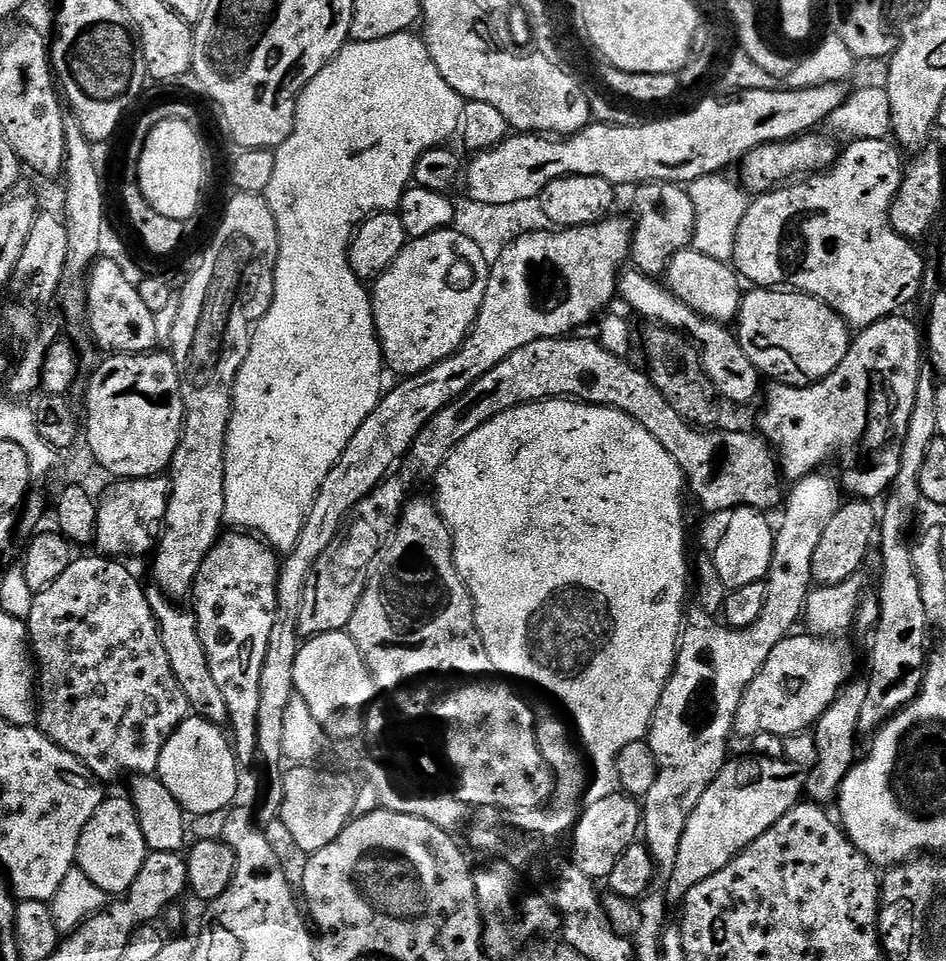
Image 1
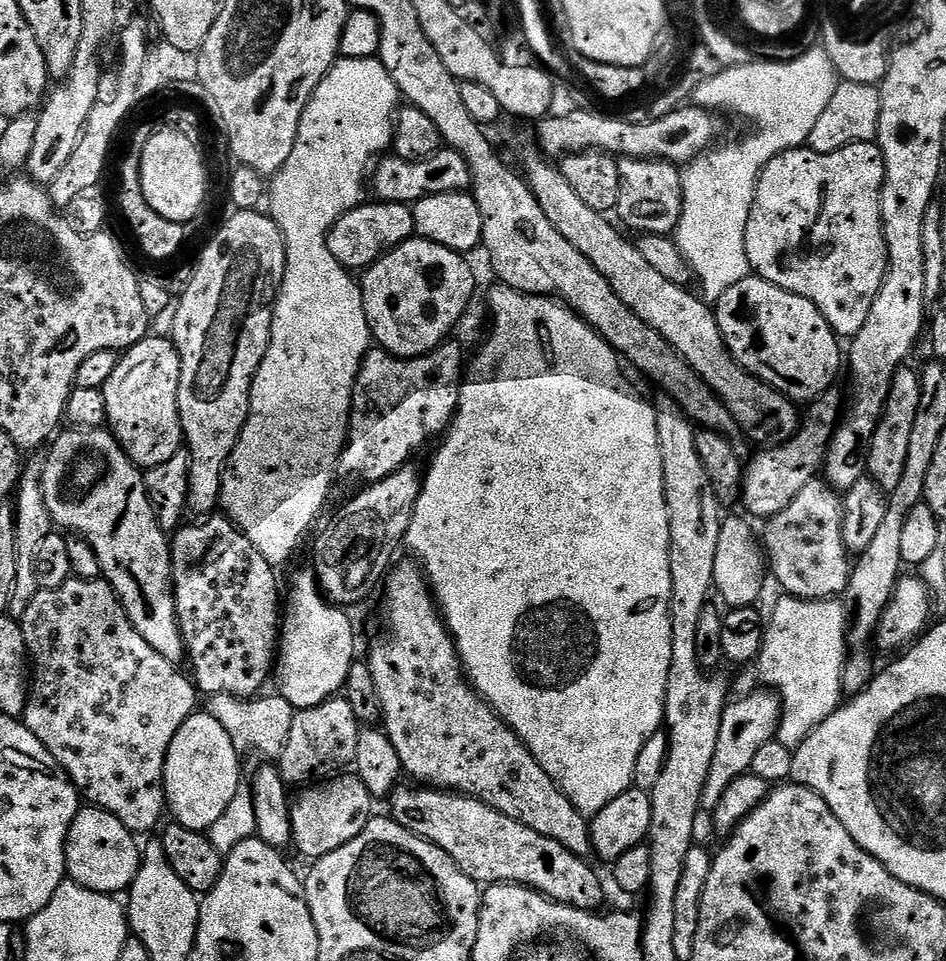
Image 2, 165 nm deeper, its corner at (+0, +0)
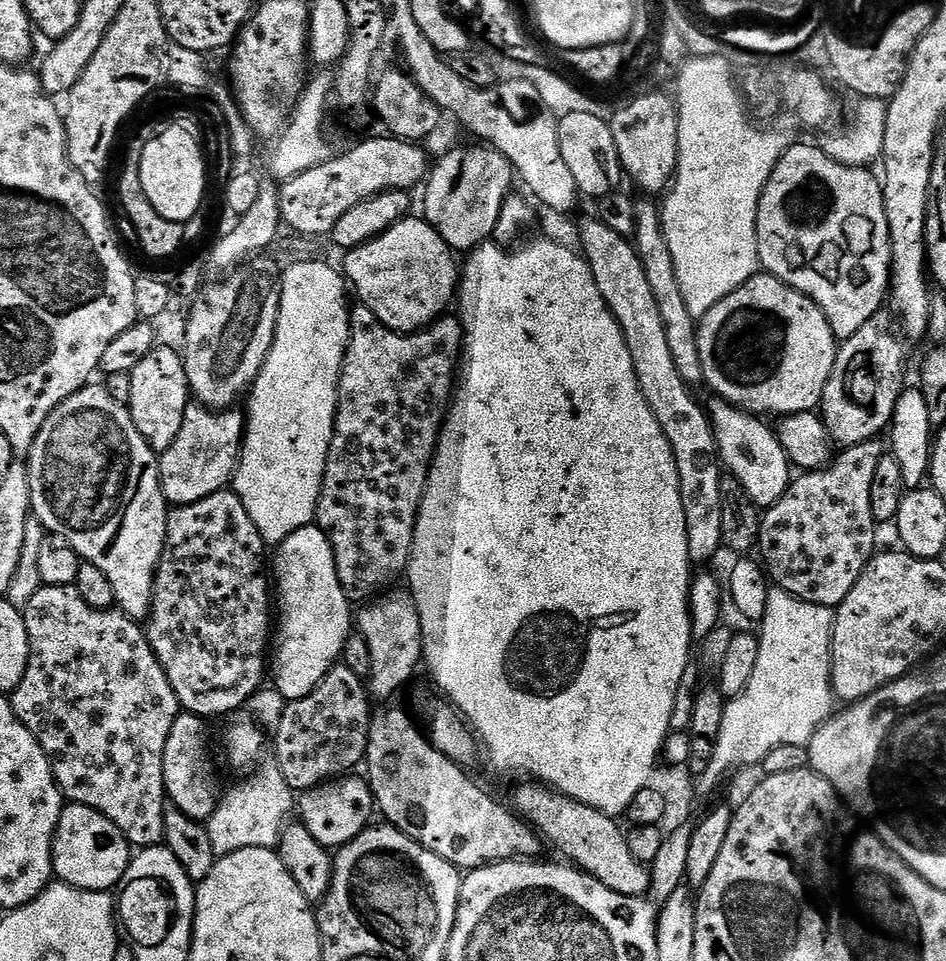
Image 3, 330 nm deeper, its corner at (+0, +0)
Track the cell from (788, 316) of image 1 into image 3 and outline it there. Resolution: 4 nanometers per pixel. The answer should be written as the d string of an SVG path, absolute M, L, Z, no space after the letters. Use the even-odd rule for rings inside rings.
M757 274L750 277L741 288L734 290L726 298L722 298L722 302L718 302L704 316L699 317L696 336L698 354L701 355L701 368L704 371L704 384L707 387L712 387L716 391L713 393L719 399L726 401L728 404L733 404L735 408L741 408L743 412L753 414L769 412L770 415L776 416L775 418L783 418L790 414L819 409L820 399L826 390L826 382L830 378L830 370L834 370L838 341L832 332L832 327L826 318L826 314L822 314L820 307L809 296L803 296L801 292L794 291L790 285L783 284L777 276Z

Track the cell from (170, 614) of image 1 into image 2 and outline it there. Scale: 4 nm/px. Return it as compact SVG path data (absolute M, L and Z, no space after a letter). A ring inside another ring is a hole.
M73 427L68 431L72 432L61 431L51 441L47 449L48 458L43 463L44 496L52 519L61 529L69 528L64 530L87 540L98 554L103 579L118 594L138 634L142 634L142 638L146 638L146 642L150 642L162 658L179 665L185 659L186 649L184 635L180 632L180 619L176 614L176 595L172 592L172 549L169 537L164 537L160 529L162 520L148 491L145 473L137 468L107 427Z

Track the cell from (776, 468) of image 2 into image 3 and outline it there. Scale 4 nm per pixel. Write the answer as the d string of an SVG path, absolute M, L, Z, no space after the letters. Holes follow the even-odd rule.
M878 311L872 315L870 322L866 322L866 326L861 326L837 347L834 370L830 370L818 412L833 445L841 449L877 439L881 435L879 432L883 433L892 423L896 401L906 389L905 341L892 333L892 320L894 324L891 311Z

